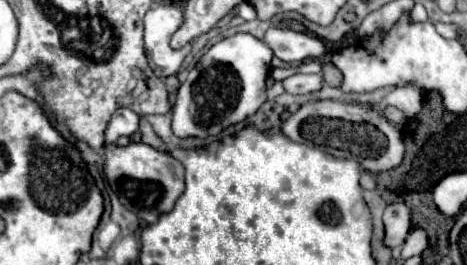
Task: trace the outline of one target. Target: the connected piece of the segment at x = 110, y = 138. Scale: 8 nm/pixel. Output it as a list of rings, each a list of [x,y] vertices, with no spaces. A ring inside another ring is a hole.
[[[120,107],[114,111],[114,115],[110,117],[108,125],[106,125],[106,131],[104,131],[104,139],[106,143],[116,143],[116,139],[120,135],[132,135],[138,131],[138,115],[128,109],[128,107]]]

